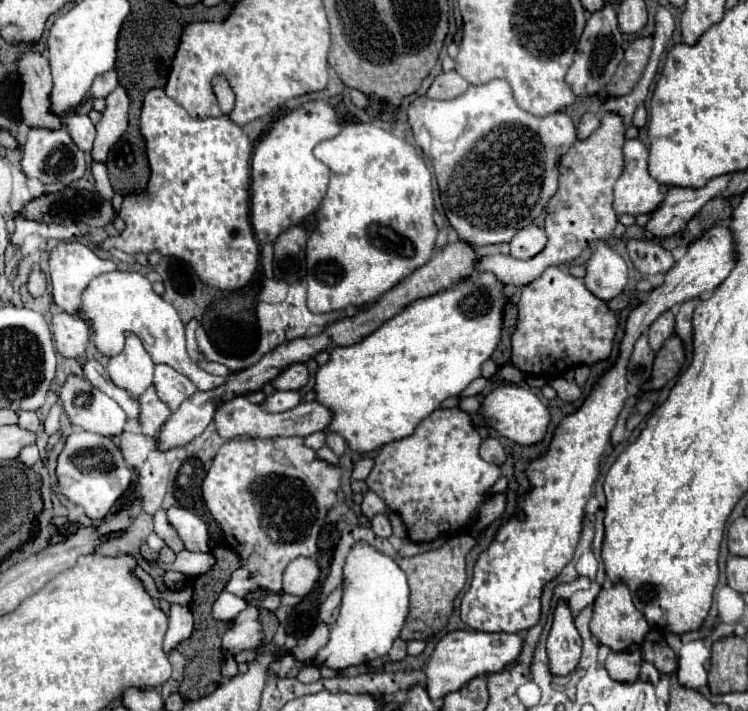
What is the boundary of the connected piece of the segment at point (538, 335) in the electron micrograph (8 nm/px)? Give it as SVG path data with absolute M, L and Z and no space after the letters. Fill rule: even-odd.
M547 267L545 273L523 287L519 299L517 329L511 337L511 361L531 375L561 375L567 365L593 365L611 355L617 329L617 313L597 299L583 283L561 267Z

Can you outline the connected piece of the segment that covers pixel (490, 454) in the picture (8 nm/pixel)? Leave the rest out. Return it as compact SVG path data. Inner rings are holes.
M487 437L483 439L481 447L479 447L479 455L489 461L489 463L495 463L495 465L503 465L505 463L505 451L501 447L501 443L493 437Z

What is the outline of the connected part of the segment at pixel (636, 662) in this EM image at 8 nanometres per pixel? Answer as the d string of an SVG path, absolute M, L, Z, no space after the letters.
M631 645L631 649L627 651L621 651L621 653L615 653L611 651L607 661L605 661L605 667L609 671L609 675L615 679L615 681L635 681L639 677L639 667L641 667L641 653L639 653L639 647L637 645Z

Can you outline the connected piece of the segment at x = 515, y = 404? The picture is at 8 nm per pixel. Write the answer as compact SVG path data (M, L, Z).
M501 385L501 387L495 387L493 391L489 391L487 395L483 395L479 411L485 417L485 421L499 435L503 435L519 445L531 445L531 443L537 443L539 439L543 439L549 419L551 419L547 406L541 403L541 399L535 394L519 385Z

